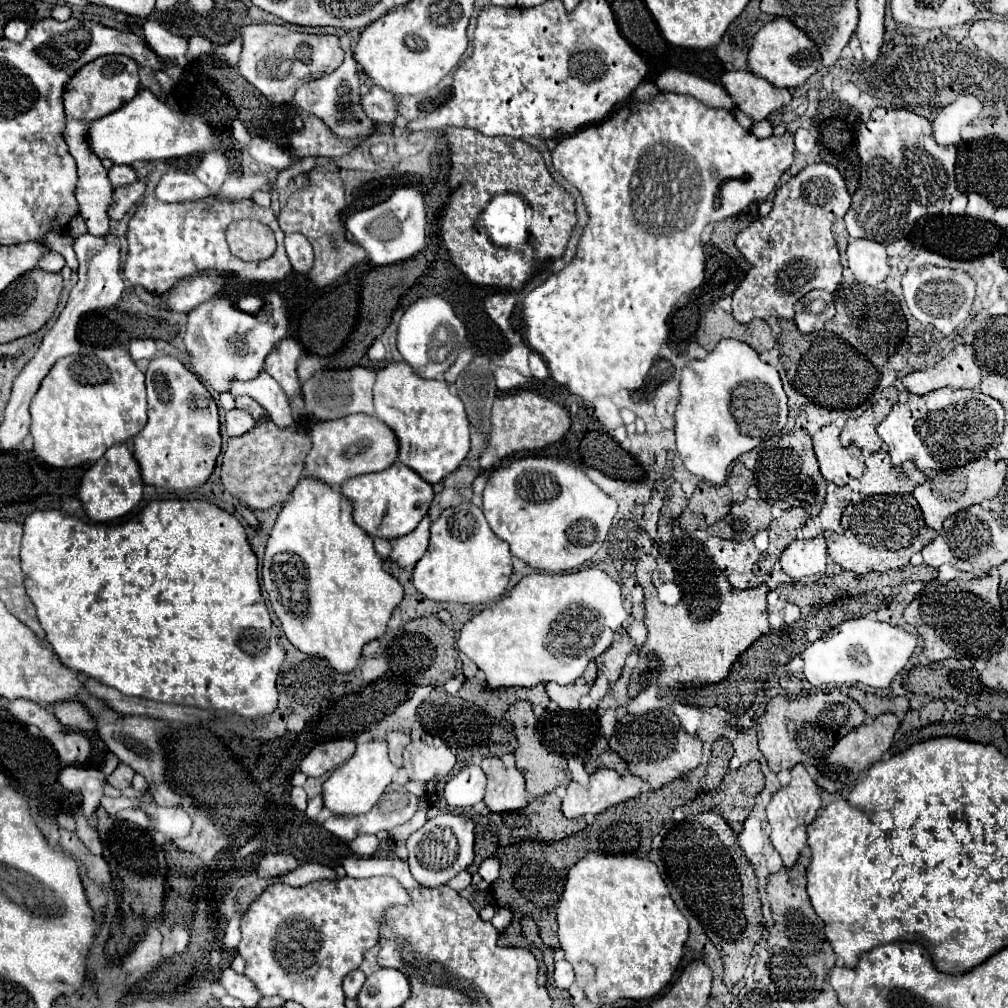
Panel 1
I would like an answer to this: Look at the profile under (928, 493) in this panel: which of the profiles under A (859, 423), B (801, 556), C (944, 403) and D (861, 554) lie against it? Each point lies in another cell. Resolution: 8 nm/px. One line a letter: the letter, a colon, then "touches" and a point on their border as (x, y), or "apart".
A: apart
B: apart
C: touches (954, 468)
D: touches (923, 514)

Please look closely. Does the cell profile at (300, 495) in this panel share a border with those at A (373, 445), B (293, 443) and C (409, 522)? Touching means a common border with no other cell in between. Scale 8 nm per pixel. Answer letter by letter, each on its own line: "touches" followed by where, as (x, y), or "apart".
A: touches (321, 480)
B: touches (292, 489)
C: touches (352, 514)

